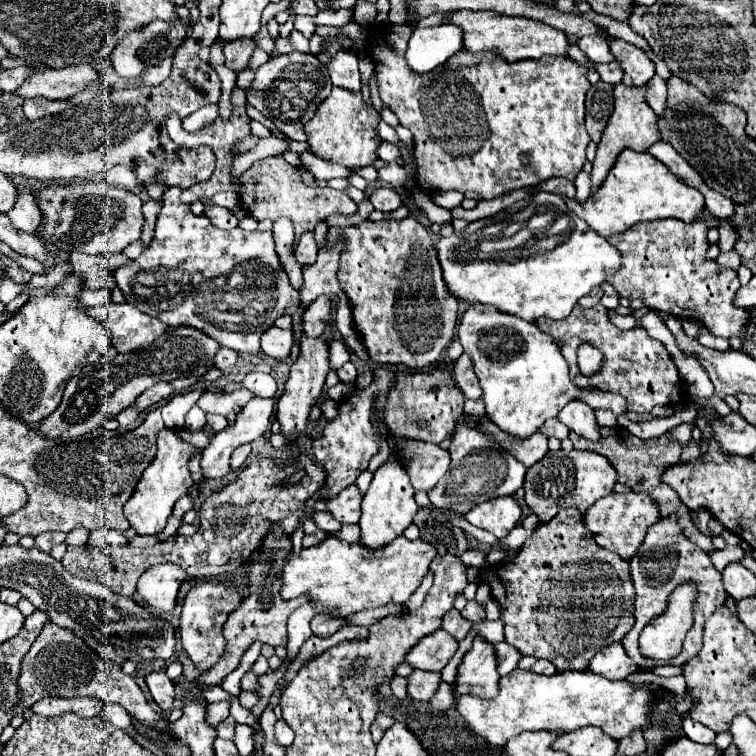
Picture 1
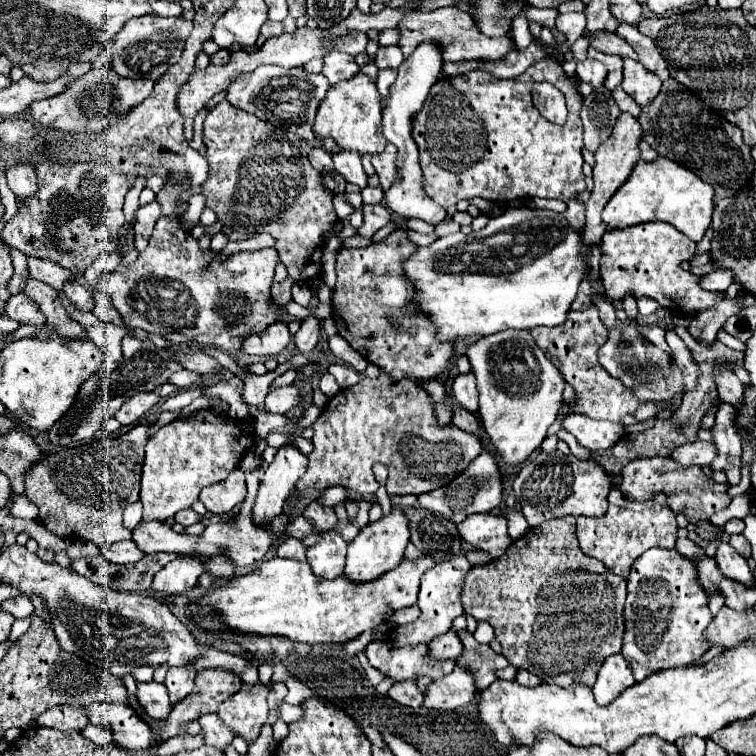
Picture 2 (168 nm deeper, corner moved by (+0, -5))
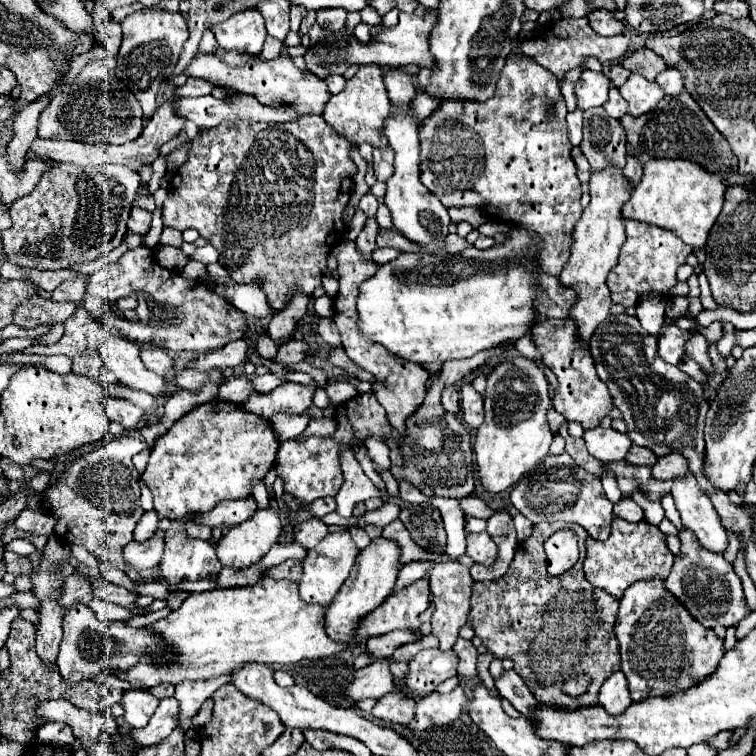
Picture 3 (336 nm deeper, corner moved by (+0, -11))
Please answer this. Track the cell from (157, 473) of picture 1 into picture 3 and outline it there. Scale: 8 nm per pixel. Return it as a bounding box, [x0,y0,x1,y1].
[143,400,279,518]

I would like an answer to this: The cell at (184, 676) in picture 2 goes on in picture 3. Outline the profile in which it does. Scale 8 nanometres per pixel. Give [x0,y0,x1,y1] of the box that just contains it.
[129,698,177,748]

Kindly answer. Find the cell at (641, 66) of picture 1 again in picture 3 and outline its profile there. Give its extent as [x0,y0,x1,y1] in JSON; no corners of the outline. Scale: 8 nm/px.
[619,74,665,116]

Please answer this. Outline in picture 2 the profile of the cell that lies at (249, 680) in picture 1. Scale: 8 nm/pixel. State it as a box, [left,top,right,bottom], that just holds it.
[217,684,267,744]

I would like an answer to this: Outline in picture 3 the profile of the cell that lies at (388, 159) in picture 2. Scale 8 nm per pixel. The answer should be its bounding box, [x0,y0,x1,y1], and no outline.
[373,148,395,182]

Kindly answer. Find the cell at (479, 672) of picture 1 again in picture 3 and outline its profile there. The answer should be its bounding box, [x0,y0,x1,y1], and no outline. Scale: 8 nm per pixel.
[409,686,467,732]

